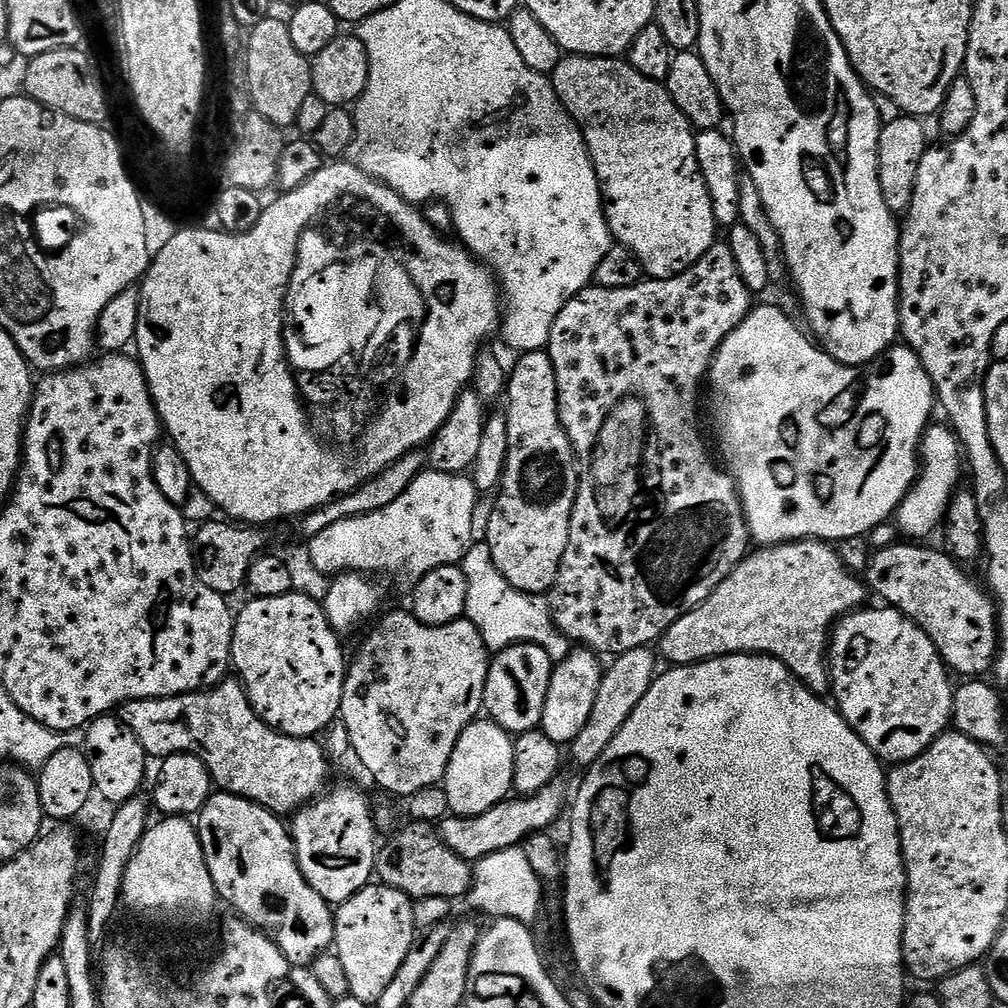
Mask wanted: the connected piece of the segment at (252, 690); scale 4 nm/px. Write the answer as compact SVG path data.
M299 590L281 596L261 596L249 599L244 609L239 609L232 634L231 667L248 694L248 701L270 727L284 736L316 738L323 728L328 728L340 715L342 690L346 675L346 656L340 645L341 637L330 626L319 599L311 600Z

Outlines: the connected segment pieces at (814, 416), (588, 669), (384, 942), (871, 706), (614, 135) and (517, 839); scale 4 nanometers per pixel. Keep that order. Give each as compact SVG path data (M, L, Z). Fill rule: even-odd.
M764 304L761 308L760 305L753 307L748 317L722 342L706 377L706 392L707 395L708 392L712 395L712 424L716 427L716 440L724 447L725 452L723 463L740 491L740 501L751 539L760 546L788 544L792 540L806 539L839 542L855 536L868 536L879 524L891 521L896 509L915 484L916 477L920 475L924 433L933 423L932 411L937 411L938 408L936 387L932 385L928 371L911 348L893 346L883 356L868 364L840 364L829 352L813 343L805 329L801 328L782 309L775 308L772 304Z
M580 646L553 667L540 728L546 734L546 738L550 738L555 744L571 745L572 740L578 738L578 734L582 734L582 726L586 726L590 719L590 710L594 710L598 686L604 677L604 668L600 660L601 657L597 653Z
M373 882L335 909L334 955L346 970L350 995L365 1006L374 1006L378 998L382 998L386 986L390 986L398 966L402 966L410 946L416 941L418 929L414 922L413 903L410 897L402 894L402 890Z
M864 606L859 610L849 612L847 616L840 617L835 625L834 635L830 640L830 692L831 695L836 695L834 704L840 715L860 735L862 742L866 742L866 746L870 746L870 750L874 755L880 757L881 761L895 766L904 764L907 760L918 758L918 754L925 752L943 732L949 731L952 724L954 684L948 681L948 676L950 677L949 669L946 667L944 659L941 658L940 652L934 646L934 642L909 616L903 616L901 612L891 606L879 606L880 608L868 607Z
M565 55L558 62L558 66L550 73L550 79L562 106L574 118L574 122L580 125L580 132L584 135L584 141L588 147L588 153L592 159L592 165L596 171L596 177L600 183L600 192L604 196L604 216L608 219L608 228L612 232L612 239L615 243L626 246L638 258L638 262L643 266L645 273L653 280L665 280L671 276L682 274L690 265L697 264L710 250L710 246L717 243L718 225L714 218L714 206L710 202L710 194L706 190L706 182L700 173L698 158L696 157L696 132L692 123L678 110L674 98L670 98L667 87L659 80L651 80L638 70L634 70L623 59L609 58L607 56L574 56Z
M557 778L550 786L546 786L541 792L535 792L532 796L503 800L501 804L486 810L486 814L481 816L453 816L451 814L445 816L438 824L442 842L446 842L446 846L450 846L454 854L458 854L458 858L469 862L481 860L483 856L490 854L498 854L498 850L521 847L528 837L536 832L548 832L551 824L563 812L565 815L570 792L568 796L568 788L562 781L563 779Z

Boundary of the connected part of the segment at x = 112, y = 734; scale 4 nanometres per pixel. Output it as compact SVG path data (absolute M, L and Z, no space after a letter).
M102 714L87 725L82 751L90 762L92 787L97 797L109 800L112 806L119 806L133 799L144 784L144 747L134 734L115 715Z

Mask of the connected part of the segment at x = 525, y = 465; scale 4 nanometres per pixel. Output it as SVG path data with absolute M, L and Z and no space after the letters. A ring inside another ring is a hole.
M546 350L525 352L517 355L515 359L516 365L510 368L506 389L510 446L504 477L500 479L498 495L495 497L496 509L488 516L486 543L490 548L490 554L493 555L494 566L506 578L506 582L529 596L538 596L551 593L560 573L562 558L566 554L570 538L570 518L576 496L580 493L582 468L566 430L560 425L558 382L550 354Z

